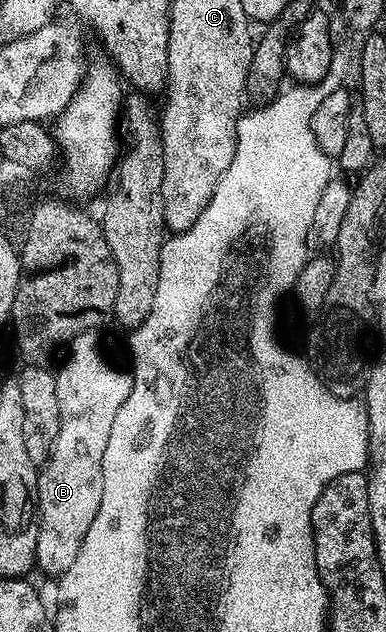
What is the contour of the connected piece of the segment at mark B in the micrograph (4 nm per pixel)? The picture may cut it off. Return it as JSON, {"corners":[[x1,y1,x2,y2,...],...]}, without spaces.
{"corners":[[85,330,80,332,80,336,76,336,69,342,68,350,71,354,67,356,66,363,62,367,57,367,54,379,56,380,56,404,60,406,60,426,56,432,56,438,50,449,49,456,46,461,41,463,40,469,36,474,36,513,38,516,38,535,36,536,36,552,34,553,34,561,37,569,42,569,46,574,54,574,60,576,72,564,72,560,76,556,76,552,80,552,80,544,84,540,84,536,88,532,88,528,92,524,92,520,96,520,96,512,100,508,100,500,104,496,104,480,102,479,102,460,104,458,104,448,108,446,108,435,112,432,112,420,116,420,116,412,120,412,120,404,124,404,124,400,128,400,128,392,130,391,129,373,121,374,116,367,110,366,110,362,106,359,106,354,102,351,102,338,98,330]]}

